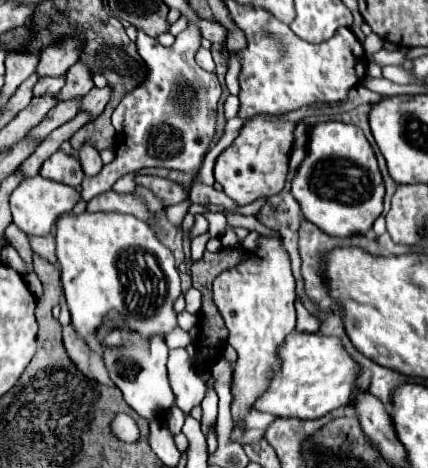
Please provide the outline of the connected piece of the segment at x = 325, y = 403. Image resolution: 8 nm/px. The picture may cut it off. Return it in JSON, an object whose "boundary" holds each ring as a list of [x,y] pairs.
{"boundary":[[[293,331],[281,347],[279,355],[283,361],[281,375],[271,379],[269,389],[255,403],[257,411],[271,413],[275,417],[319,419],[337,407],[349,405],[361,369],[347,353],[339,337]]]}

